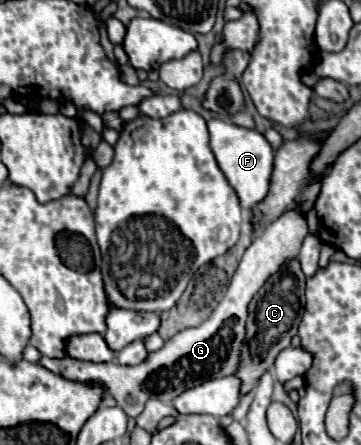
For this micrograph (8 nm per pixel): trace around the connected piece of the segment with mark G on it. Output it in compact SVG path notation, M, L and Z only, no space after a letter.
M301 208L285 210L275 222L271 222L261 234L253 238L253 244L245 250L239 262L239 268L229 284L229 290L219 302L219 306L215 308L215 312L201 326L187 328L179 332L179 336L173 336L171 340L167 340L161 350L151 352L147 360L143 360L141 364L121 366L119 362L97 364L97 362L81 362L73 358L43 356L41 366L49 368L55 374L61 374L67 380L101 384L117 400L117 406L123 408L123 412L131 418L137 418L143 412L143 406L149 400L149 396L169 404L179 394L183 394L185 390L191 390L197 384L235 374L239 370L241 348L245 344L245 334L247 334L249 304L253 296L261 290L261 286L269 280L269 276L273 276L285 266L285 262L297 258L307 232L309 232L307 218L301 212Z

